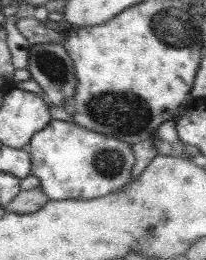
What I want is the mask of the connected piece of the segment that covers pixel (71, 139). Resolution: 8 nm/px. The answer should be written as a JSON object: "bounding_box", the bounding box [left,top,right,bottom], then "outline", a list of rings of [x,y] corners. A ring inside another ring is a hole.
{"bounding_box":[27,119,135,200],"outline":[[[52,119],[34,137],[27,151],[31,155],[31,175],[41,181],[40,188],[49,199],[89,200],[109,195],[132,178],[135,163],[132,146],[117,139],[84,129],[72,122]]]}

